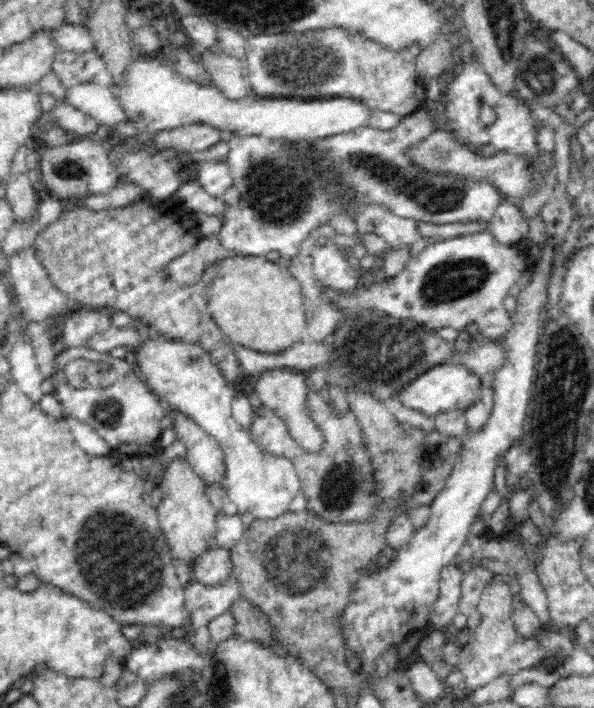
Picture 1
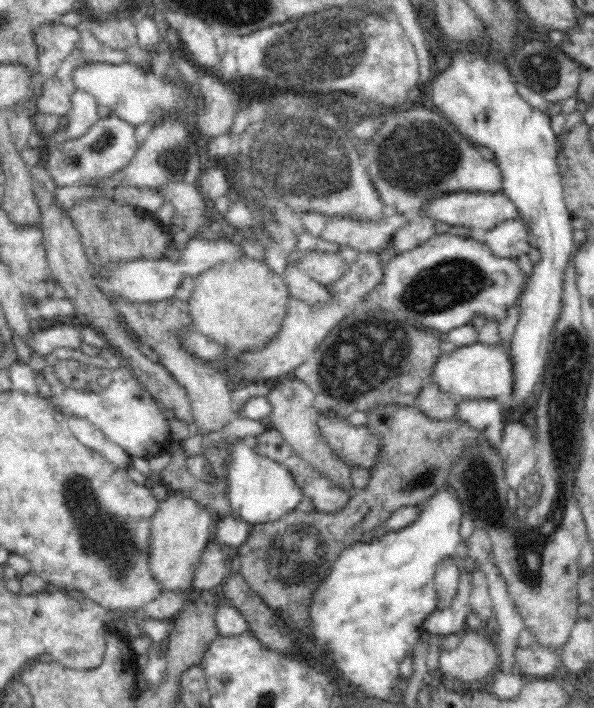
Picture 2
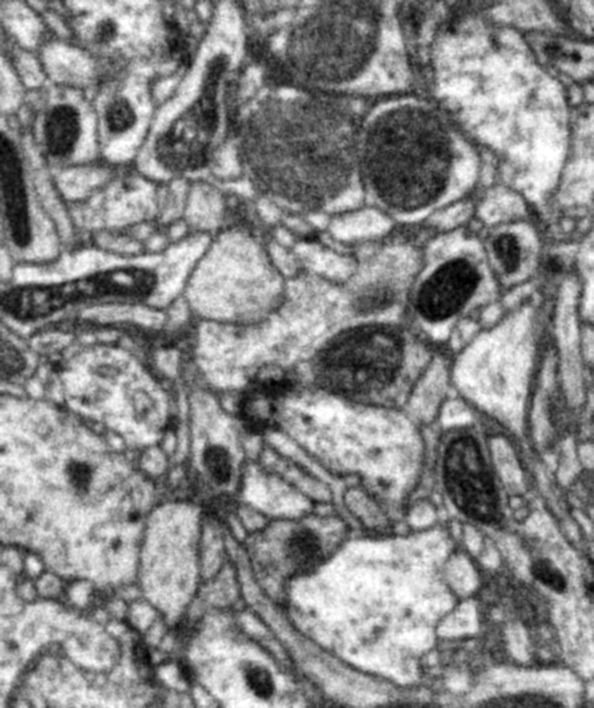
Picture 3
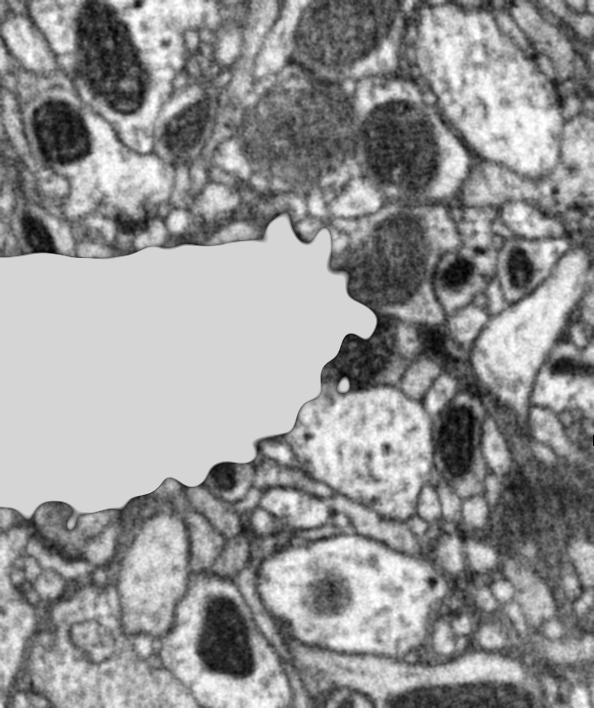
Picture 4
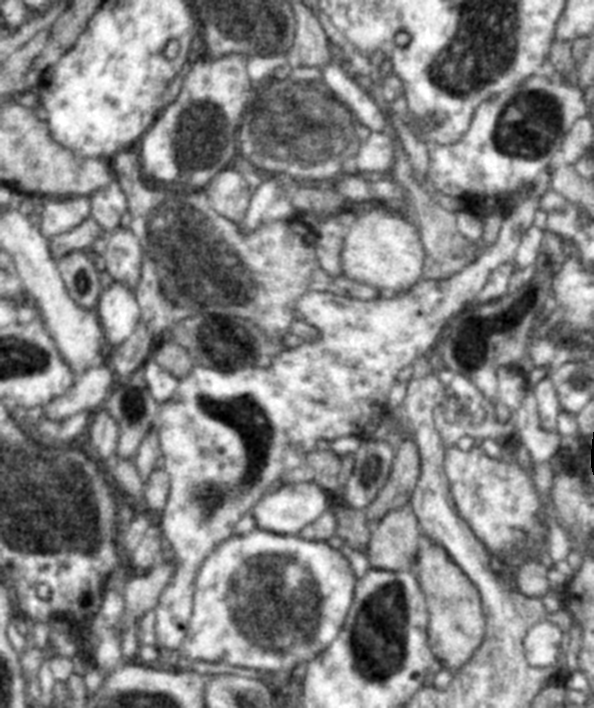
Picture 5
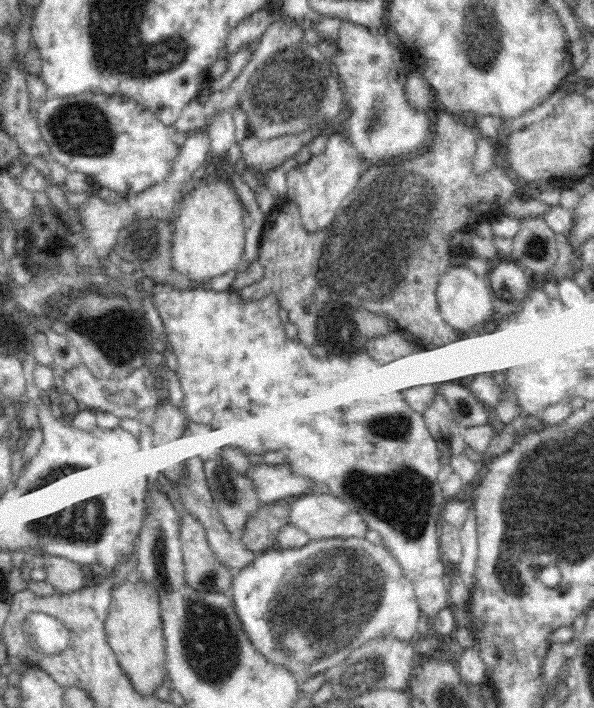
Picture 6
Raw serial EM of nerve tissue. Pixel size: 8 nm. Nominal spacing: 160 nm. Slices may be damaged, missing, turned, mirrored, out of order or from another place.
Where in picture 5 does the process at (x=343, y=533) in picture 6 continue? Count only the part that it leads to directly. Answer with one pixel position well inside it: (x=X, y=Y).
(x=292, y=507)

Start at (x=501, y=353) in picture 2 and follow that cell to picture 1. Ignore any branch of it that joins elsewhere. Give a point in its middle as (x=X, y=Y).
(x=448, y=387)

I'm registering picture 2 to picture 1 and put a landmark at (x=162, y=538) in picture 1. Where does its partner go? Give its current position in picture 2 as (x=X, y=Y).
(x=162, y=541)

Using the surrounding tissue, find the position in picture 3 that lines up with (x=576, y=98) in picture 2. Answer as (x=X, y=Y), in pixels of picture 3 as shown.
(x=586, y=83)

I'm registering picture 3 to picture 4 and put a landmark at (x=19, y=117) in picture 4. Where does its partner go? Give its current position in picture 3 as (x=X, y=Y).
(x=21, y=115)

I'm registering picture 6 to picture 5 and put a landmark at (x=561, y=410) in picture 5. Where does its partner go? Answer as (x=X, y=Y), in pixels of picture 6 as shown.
(x=23, y=387)

